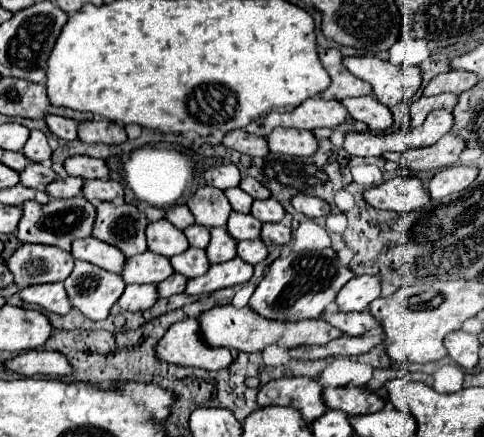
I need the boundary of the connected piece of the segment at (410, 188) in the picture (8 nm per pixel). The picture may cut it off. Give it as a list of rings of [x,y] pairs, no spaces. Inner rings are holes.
[[[398,176],[376,188],[366,190],[366,202],[380,210],[410,212],[430,202],[426,184],[418,176]]]

